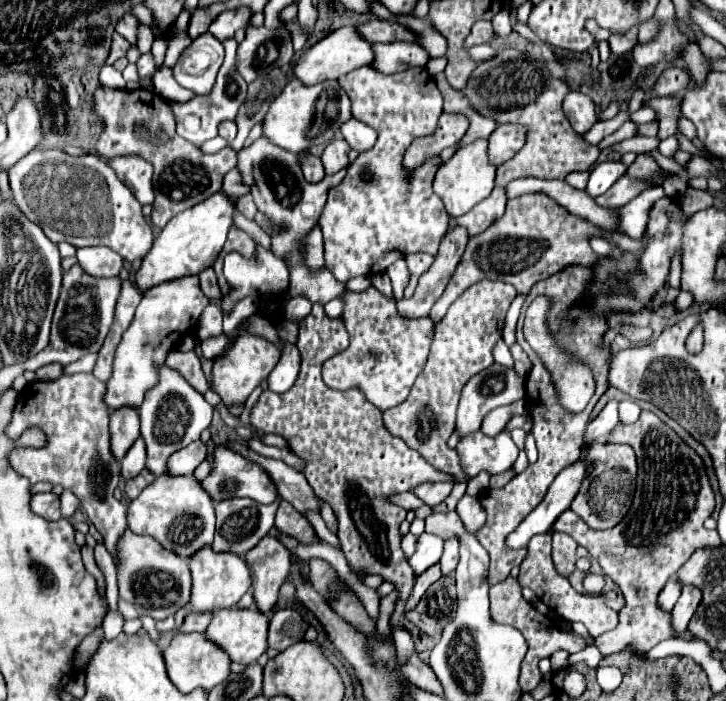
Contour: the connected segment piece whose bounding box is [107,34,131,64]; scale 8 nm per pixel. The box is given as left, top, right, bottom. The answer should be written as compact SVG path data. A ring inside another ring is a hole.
M113 34L113 44L111 44L111 54L109 54L109 58L107 58L107 62L109 64L113 64L115 60L119 60L121 56L125 56L127 54L127 50L131 48L131 44L121 36L121 34Z

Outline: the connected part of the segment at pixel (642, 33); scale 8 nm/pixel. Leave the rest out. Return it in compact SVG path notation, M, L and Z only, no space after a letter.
M653 16L653 18L649 18L647 22L643 22L641 26L639 26L639 34L637 34L637 42L639 44L645 44L645 42L651 42L655 36L659 34L659 22L657 22L657 18Z

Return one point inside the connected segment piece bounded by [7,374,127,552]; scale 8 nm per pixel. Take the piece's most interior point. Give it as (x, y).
(70, 411)

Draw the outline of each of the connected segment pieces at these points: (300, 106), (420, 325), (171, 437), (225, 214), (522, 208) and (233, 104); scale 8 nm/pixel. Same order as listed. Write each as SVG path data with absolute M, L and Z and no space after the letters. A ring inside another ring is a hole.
M291 78L283 92L273 100L267 116L263 118L263 138L285 148L293 154L311 150L337 136L339 126L351 118L351 100L341 90L337 80L327 80L315 86L303 86L297 78Z
M373 286L363 292L345 290L341 298L341 320L349 332L351 344L345 352L329 358L323 364L323 380L337 390L349 390L359 386L377 408L389 410L407 398L417 374L425 366L431 346L433 320L405 320L403 316L399 316L395 300L385 298Z
M161 366L159 370L159 384L147 392L145 402L139 408L141 416L141 436L147 444L147 468L161 476L167 468L167 458L177 452L179 448L185 448L187 444L199 440L201 432L211 424L213 406L199 394L189 382L175 370Z
M217 192L209 200L203 200L201 204L181 212L169 224L161 230L161 234L155 238L153 248L143 256L141 266L133 274L135 286L141 294L151 290L157 284L177 280L183 276L199 274L201 270L213 266L217 254L221 252L227 232L233 224L233 202L223 194Z
M525 194L513 198L507 202L507 210L501 216L501 220L493 222L485 232L481 232L481 236L469 238L467 250L443 292L443 302L455 302L471 284L479 280L509 282L517 288L517 292L527 294L537 280L545 280L551 274L561 272L561 268L573 264L589 266L593 264L593 260L599 260L599 256L589 246L591 236L605 238L607 242L615 244L621 252L633 254L637 260L645 252L647 244L647 240L631 240L629 236L621 234L607 236L607 232L601 232L591 222L569 214L565 208L561 208L545 194Z
M225 40L225 62L219 70L217 82L211 90L209 96L195 96L191 102L185 104L177 104L171 102L171 109L176 119L176 132L189 142L193 142L195 146L201 146L205 140L209 140L217 136L217 126L224 120L234 120L239 106L243 104L247 96L248 84L241 78L241 74L237 72L237 62L235 62L235 50L237 50L237 42L235 40Z

